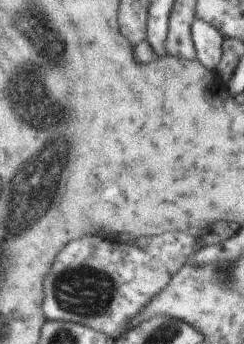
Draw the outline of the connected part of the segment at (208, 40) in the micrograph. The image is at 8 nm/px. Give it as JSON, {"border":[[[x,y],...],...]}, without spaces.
{"border":[[[197,17],[192,25],[192,36],[198,49],[198,58],[215,72],[223,55],[224,33],[211,22]]]}

